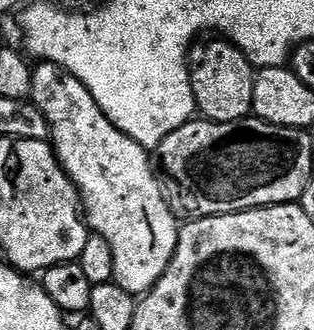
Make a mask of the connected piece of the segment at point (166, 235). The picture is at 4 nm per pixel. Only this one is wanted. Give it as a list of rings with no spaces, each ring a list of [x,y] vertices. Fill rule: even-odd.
[[[59,65],[34,66],[31,101],[49,123],[50,144],[79,191],[90,232],[105,239],[113,251],[114,283],[129,294],[146,294],[169,267],[181,228],[180,222],[175,222],[176,214],[165,196],[152,154],[121,132],[97,107],[90,91]]]

